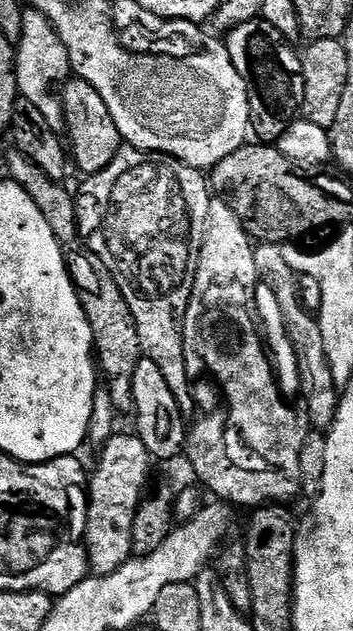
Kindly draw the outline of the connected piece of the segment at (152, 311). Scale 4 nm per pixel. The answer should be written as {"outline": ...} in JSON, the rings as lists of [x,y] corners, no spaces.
{"outline":[[[188,281],[181,290],[177,290],[177,298],[169,298],[169,302],[149,302],[149,298],[129,298],[127,302],[135,316],[142,355],[152,360],[159,367],[159,372],[163,372],[167,380],[167,388],[171,388],[181,413],[186,416],[192,415],[193,410],[193,394],[189,391],[191,369],[185,363],[187,349],[185,317],[192,291],[193,283]]]}

